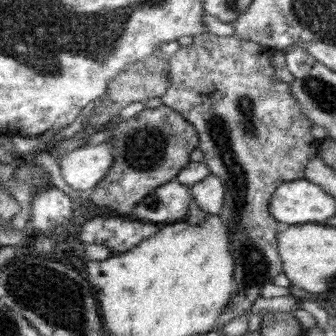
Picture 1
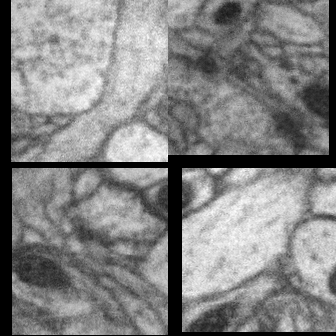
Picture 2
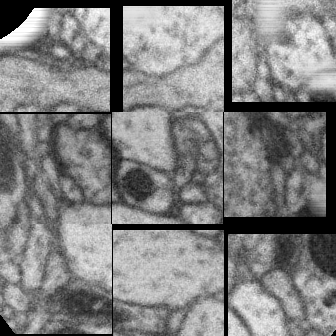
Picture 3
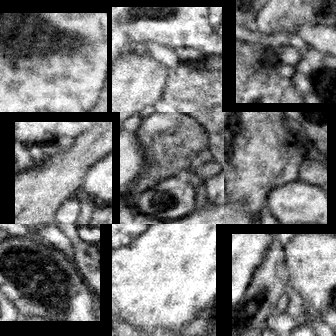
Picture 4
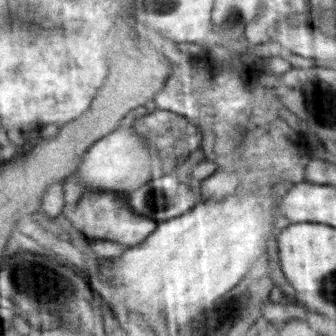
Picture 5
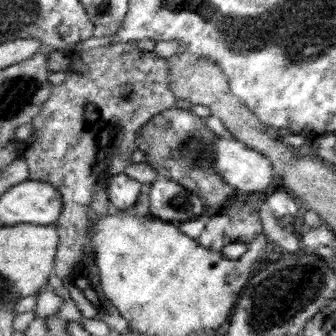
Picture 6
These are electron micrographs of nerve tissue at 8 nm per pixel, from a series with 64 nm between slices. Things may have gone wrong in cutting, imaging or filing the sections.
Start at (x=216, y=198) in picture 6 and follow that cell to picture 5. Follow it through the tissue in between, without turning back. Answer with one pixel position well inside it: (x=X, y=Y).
(x=164, y=132)

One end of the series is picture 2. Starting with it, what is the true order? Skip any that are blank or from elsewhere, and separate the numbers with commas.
2, 3, 5, 4, 6, 1

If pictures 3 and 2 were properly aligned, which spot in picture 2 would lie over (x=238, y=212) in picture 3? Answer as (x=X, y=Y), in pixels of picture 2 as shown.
(x=255, y=137)

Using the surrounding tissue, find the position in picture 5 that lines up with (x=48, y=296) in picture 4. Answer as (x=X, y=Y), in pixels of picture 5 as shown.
(x=60, y=311)

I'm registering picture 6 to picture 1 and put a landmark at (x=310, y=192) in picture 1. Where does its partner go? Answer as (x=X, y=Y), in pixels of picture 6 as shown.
(x=25, y=192)

